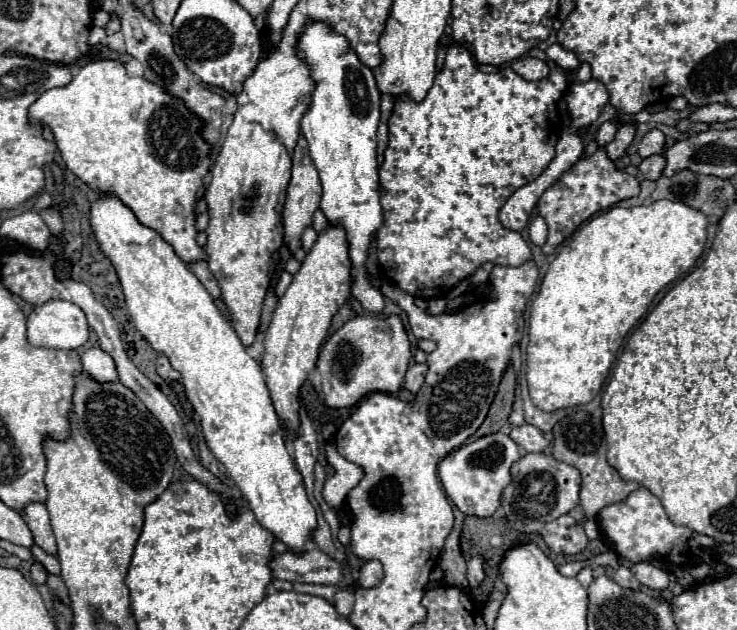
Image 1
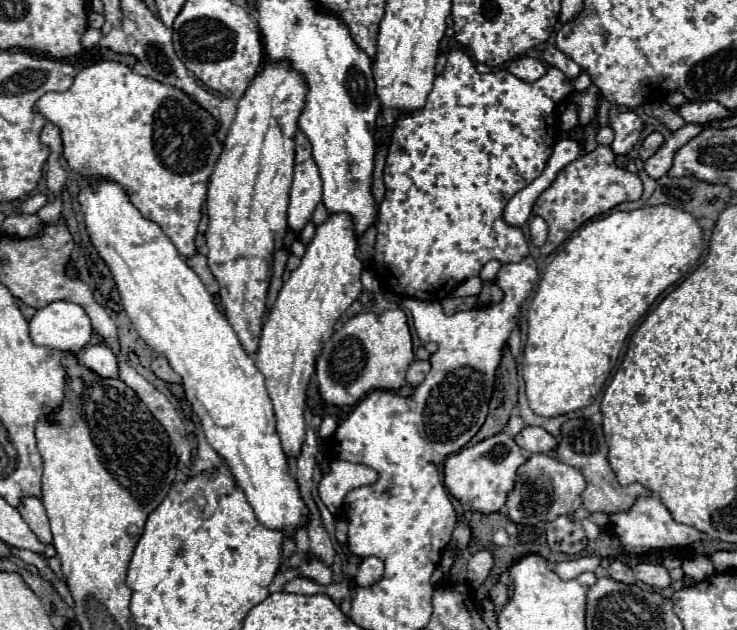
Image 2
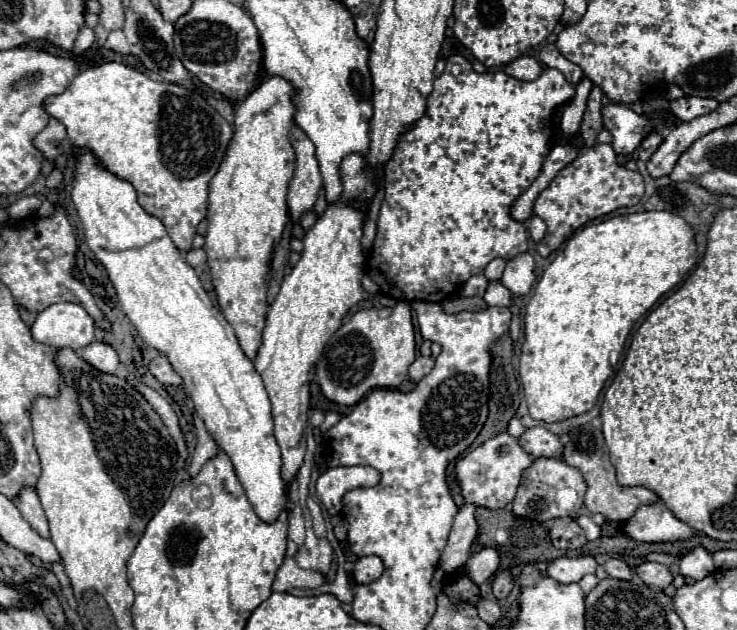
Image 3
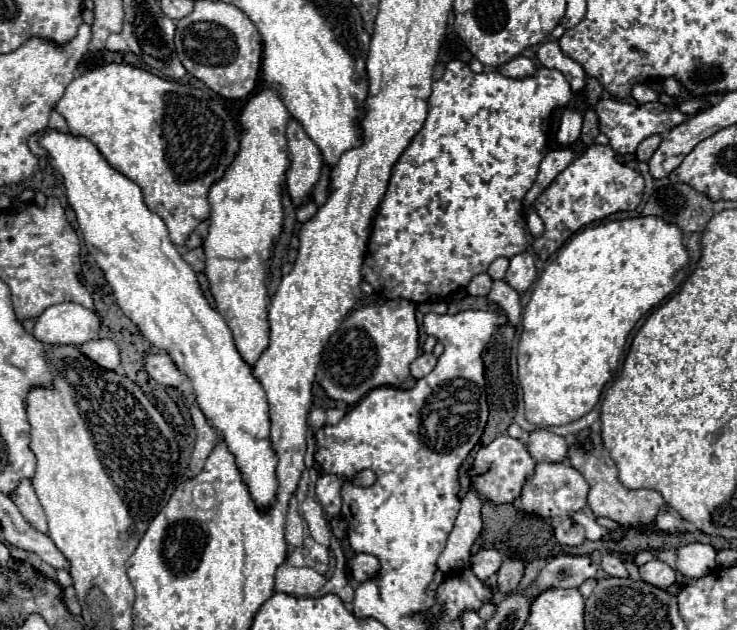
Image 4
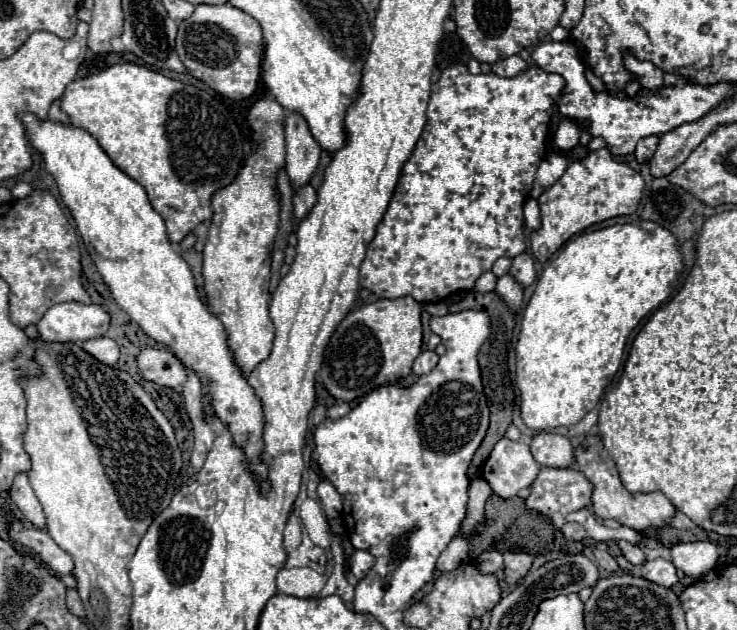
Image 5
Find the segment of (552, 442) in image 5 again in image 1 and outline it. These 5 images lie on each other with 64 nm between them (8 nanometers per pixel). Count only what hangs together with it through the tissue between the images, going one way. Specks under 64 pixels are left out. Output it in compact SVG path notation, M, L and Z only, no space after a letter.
M524 424L524 426L516 426L510 432L510 438L524 450L524 452L544 452L550 444L550 440L546 438L546 434L542 430L538 430L536 426Z

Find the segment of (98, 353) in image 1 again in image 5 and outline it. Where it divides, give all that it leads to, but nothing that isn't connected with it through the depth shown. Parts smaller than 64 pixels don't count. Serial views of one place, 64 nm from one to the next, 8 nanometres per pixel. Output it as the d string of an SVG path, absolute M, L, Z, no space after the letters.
M92 338L82 344L86 352L90 352L96 360L102 360L104 364L114 366L118 360L118 344L112 338Z

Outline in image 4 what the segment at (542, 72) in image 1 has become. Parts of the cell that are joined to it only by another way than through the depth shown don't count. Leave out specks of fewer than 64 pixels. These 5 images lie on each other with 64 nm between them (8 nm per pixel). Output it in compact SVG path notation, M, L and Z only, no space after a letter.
M516 56L510 62L498 66L498 72L502 76L508 76L508 78L524 78L524 76L534 74L534 70L536 70L534 62L528 60L528 58L524 58L524 56Z

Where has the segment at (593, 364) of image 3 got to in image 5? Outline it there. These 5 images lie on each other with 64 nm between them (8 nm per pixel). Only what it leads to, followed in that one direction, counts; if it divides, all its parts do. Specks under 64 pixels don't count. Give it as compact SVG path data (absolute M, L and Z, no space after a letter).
M638 222L638 224L616 224L616 226L608 226L602 230L594 230L594 232L584 232L580 236L576 236L572 242L568 242L560 254L546 266L546 270L542 272L534 294L522 314L522 328L518 334L518 344L516 344L516 384L520 388L522 394L522 406L520 406L520 416L524 420L524 424L530 430L542 432L542 430L550 430L550 428L558 428L558 426L568 426L568 424L576 424L578 420L582 420L602 398L606 386L612 382L614 374L618 372L620 364L622 364L622 356L624 356L624 346L626 340L630 336L630 332L642 322L642 318L646 318L650 312L654 312L670 294L672 294L672 284L676 282L676 278L682 272L682 254L676 248L676 238L664 230L662 226L654 224L654 222Z

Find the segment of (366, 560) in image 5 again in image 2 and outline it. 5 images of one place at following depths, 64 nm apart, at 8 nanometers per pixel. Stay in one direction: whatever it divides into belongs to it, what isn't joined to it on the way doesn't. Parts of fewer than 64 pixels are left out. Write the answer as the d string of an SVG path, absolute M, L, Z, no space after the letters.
M370 556L364 558L358 566L358 574L356 574L356 584L358 586L370 586L374 582L378 582L382 578L382 566L380 566L380 558Z

